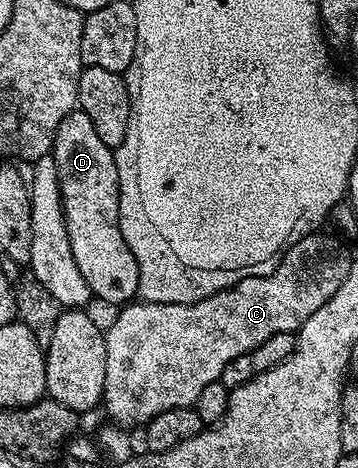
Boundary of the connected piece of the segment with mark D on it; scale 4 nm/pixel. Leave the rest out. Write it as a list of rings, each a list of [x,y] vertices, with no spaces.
[[[79,107],[68,113],[59,123],[53,140],[51,154],[57,168],[57,185],[61,188],[61,206],[65,212],[67,235],[71,239],[71,255],[75,255],[75,264],[94,298],[106,301],[109,305],[124,306],[138,296],[139,268],[135,256],[131,255],[119,225],[119,179],[117,178],[117,158],[114,150],[99,139],[91,119]]]

